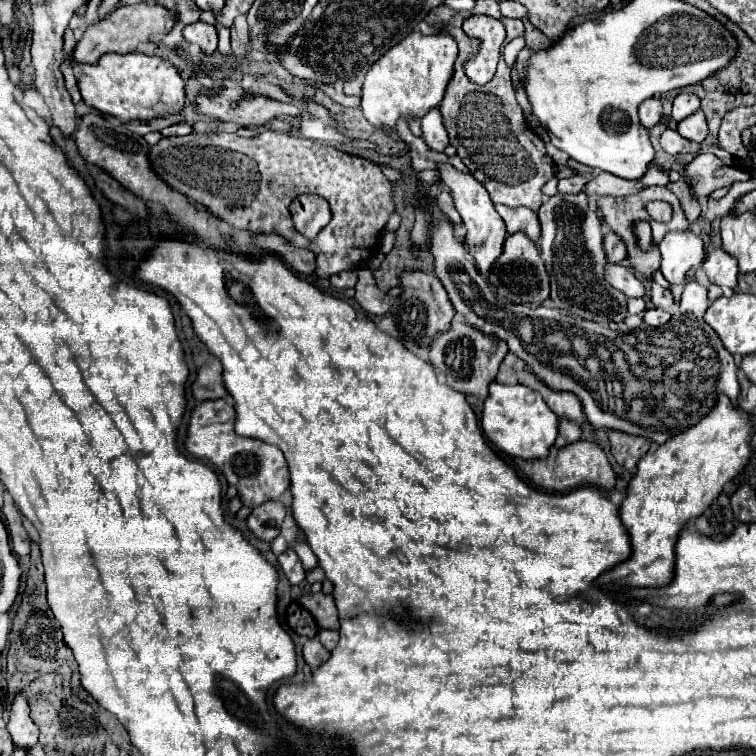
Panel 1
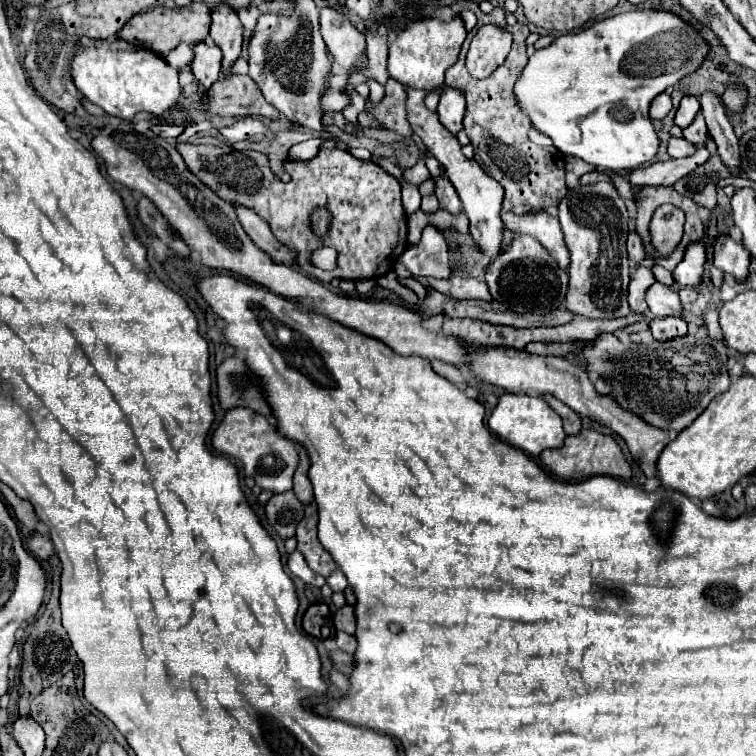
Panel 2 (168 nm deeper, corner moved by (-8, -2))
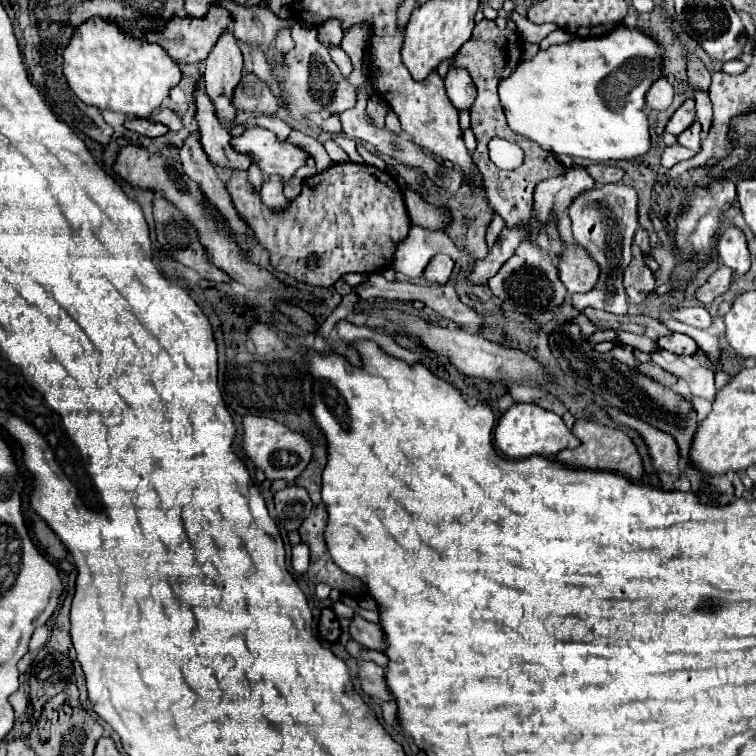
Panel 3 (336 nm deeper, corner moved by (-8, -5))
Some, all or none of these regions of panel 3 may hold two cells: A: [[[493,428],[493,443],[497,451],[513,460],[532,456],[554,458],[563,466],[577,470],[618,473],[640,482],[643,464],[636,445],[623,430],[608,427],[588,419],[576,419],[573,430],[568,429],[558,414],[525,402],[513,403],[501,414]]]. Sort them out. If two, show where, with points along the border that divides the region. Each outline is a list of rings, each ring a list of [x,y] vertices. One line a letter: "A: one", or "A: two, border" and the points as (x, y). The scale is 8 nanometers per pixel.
A: two, border (573, 429), (579, 444), (573, 448), (562, 449), (554, 457)

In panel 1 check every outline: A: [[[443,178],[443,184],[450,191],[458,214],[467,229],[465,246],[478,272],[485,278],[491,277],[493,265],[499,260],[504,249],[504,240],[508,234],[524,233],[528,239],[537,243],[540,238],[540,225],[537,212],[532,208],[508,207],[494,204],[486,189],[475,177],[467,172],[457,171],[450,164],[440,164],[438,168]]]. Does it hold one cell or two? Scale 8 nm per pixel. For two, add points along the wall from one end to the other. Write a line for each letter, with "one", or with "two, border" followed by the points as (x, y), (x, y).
A: two, border (496, 205), (496, 211), (508, 233)

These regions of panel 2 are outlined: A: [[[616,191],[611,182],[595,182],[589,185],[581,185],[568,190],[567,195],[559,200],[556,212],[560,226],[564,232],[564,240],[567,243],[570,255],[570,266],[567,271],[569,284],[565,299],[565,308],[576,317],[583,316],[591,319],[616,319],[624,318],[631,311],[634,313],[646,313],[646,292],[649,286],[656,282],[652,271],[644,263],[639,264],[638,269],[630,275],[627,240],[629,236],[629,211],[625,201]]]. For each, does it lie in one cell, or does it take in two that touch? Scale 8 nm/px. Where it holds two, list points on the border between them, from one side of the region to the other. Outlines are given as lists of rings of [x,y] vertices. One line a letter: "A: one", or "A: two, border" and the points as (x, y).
A: two, border (630, 275), (626, 297), (631, 310)

